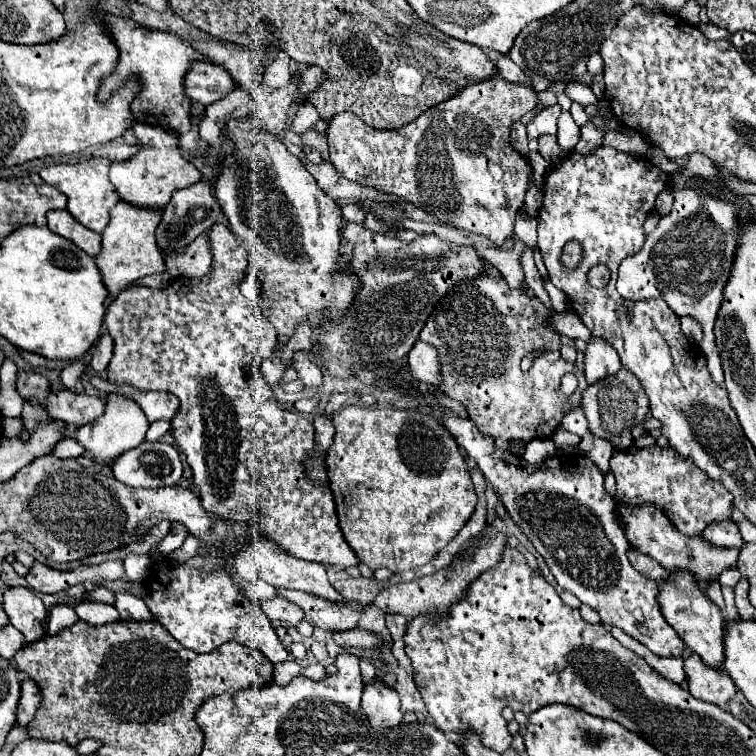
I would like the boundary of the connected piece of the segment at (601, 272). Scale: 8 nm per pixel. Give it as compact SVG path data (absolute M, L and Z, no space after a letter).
M593 266L593 270L589 272L589 284L601 288L607 286L607 282L609 282L609 270L605 266Z

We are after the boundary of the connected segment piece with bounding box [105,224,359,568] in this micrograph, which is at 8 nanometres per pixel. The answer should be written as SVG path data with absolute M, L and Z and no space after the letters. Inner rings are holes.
M213 224L207 236L213 256L209 274L189 280L175 278L161 290L129 286L109 304L105 332L113 336L115 354L107 368L107 380L143 392L171 392L181 400L177 416L171 420L171 434L179 442L179 450L187 456L205 512L225 522L247 524L255 518L255 522L263 524L265 538L281 544L293 558L343 568L359 566L359 558L339 528L329 482L313 482L307 474L307 458L315 452L315 428L301 414L285 412L257 370L263 360L275 356L277 346L277 330L259 306L261 280L257 274L247 274L247 252L237 247L225 224ZM257 510L263 512L259 520Z

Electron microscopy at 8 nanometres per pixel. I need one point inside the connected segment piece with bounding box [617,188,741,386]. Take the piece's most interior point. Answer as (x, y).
(686, 260)

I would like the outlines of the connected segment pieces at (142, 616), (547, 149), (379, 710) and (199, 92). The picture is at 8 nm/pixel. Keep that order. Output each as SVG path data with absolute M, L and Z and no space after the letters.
M115 592L115 610L121 620L151 620L149 608L133 592Z
M545 134L545 136L539 136L539 154L550 164L555 164L555 162L558 162L561 158L565 158L568 152L561 150L555 134L553 134L553 136Z
M373 678L369 684L365 684L361 710L367 714L367 718L375 730L383 732L385 728L401 724L403 714L401 714L399 706L401 706L401 700L399 700L399 694L395 692L395 688L383 684L377 678Z
M193 62L185 76L185 96L193 102L209 106L235 88L233 78L211 62Z

